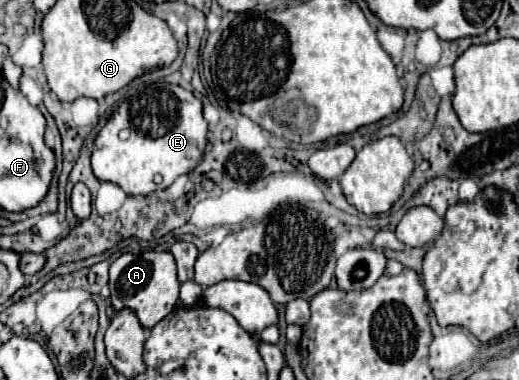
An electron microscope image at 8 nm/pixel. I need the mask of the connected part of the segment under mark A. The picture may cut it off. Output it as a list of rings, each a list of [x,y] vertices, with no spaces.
[[[147,251],[141,255],[123,253],[117,261],[113,261],[109,269],[109,289],[111,289],[111,305],[115,311],[131,309],[139,323],[145,329],[155,327],[171,309],[175,309],[179,299],[179,281],[175,259],[169,251]]]

